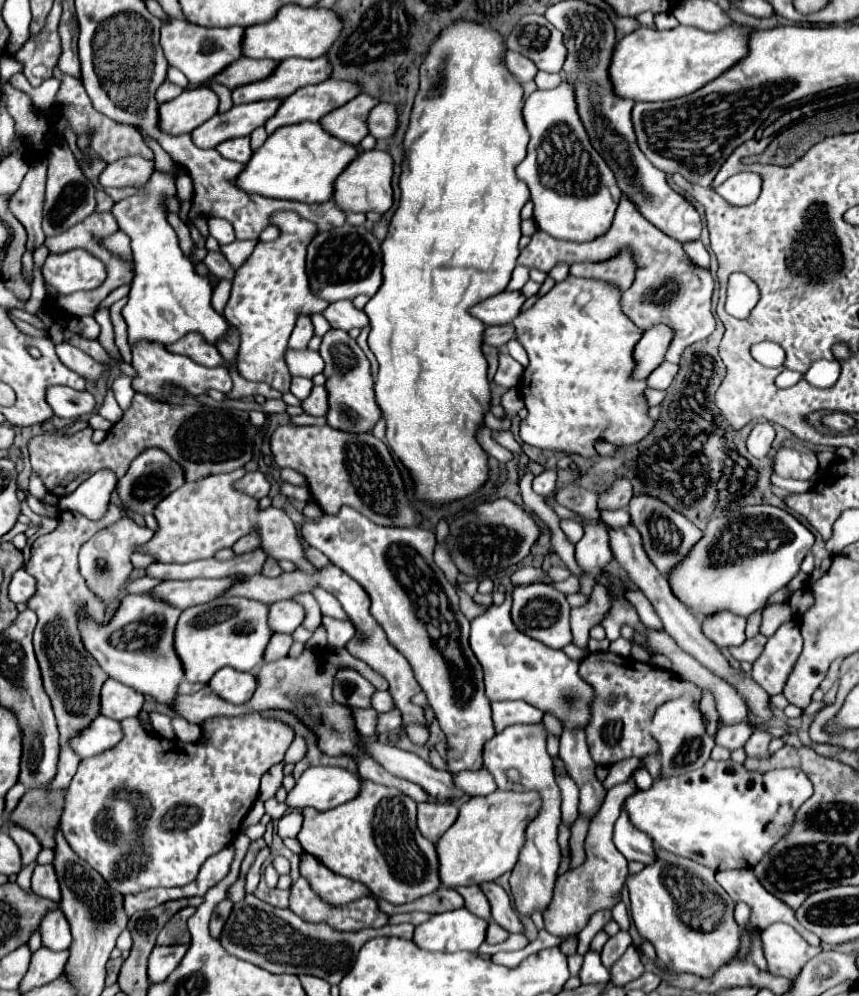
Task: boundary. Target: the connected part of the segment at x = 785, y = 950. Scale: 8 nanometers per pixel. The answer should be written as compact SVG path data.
M771 924L761 932L763 952L771 974L795 980L801 968L821 952L821 946L809 946L791 926Z

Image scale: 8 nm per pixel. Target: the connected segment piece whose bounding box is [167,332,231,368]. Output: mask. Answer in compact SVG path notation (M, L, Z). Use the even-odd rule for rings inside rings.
M191 332L191 334L183 336L175 344L169 344L167 350L175 352L175 354L185 354L185 356L189 356L191 360L195 360L201 366L211 366L211 368L215 368L215 366L229 368L231 366L231 362L227 362L219 354L219 350L213 344L209 344L207 340L203 340L203 336L197 334L197 332Z

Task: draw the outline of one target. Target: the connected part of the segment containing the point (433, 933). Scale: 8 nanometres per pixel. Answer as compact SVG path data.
M467 908L435 914L415 928L413 942L429 952L477 952L485 940L487 920L471 914Z

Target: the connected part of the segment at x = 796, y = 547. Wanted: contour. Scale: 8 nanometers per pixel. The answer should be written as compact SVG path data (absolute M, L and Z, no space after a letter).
M757 504L757 506L745 506L731 516L719 516L713 518L707 524L707 530L703 538L689 550L689 554L675 564L675 568L669 572L669 586L673 594L691 610L691 614L703 622L705 618L717 614L717 612L733 612L737 616L747 618L755 610L765 608L765 602L771 594L777 590L785 588L795 574L799 572L799 566L805 558L805 554L811 550L815 542L815 536L789 512L777 508L777 506L767 506L767 504Z

